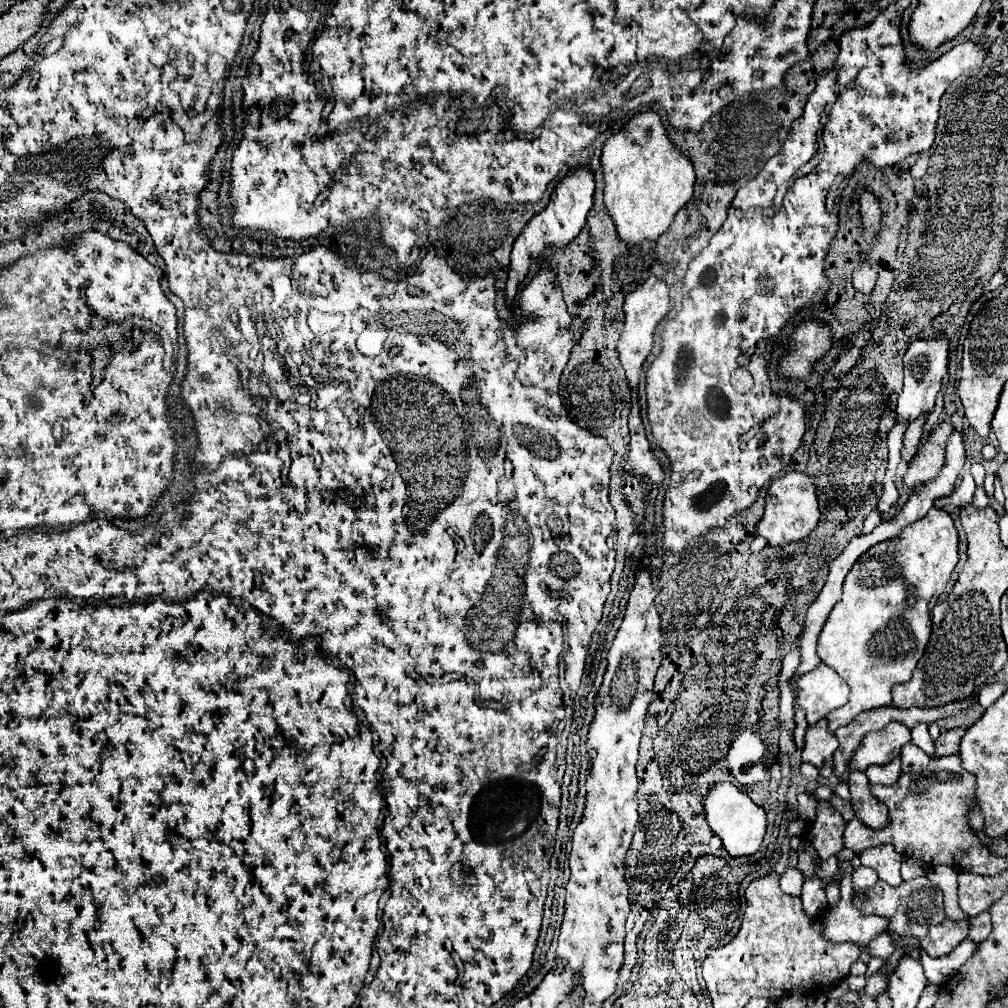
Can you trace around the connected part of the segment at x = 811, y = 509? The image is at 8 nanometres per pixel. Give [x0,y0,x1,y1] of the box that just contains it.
[756,471,820,547]

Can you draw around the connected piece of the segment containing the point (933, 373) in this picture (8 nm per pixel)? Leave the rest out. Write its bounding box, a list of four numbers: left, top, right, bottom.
[898,337,948,423]

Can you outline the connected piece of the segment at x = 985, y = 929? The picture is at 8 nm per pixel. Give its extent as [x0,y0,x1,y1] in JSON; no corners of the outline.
[968,911,992,943]

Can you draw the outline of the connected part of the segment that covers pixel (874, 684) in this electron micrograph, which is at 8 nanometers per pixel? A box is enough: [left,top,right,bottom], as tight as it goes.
[818,507,958,731]

